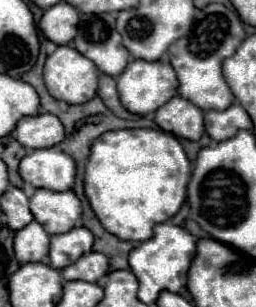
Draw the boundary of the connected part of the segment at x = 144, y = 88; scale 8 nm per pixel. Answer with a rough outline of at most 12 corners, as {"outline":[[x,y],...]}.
{"outline":[[129,61],[117,77],[119,99],[135,115],[177,95],[167,61]]}

